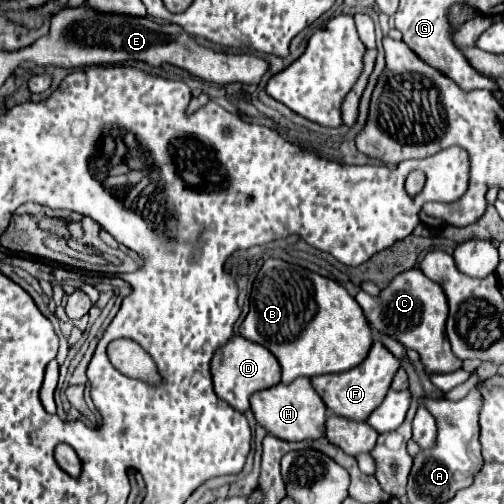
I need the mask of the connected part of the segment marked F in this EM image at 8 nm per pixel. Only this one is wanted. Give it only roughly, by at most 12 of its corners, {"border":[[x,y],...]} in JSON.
{"border":[[380,340],[368,358],[312,384],[332,414],[364,422],[400,360]]}

